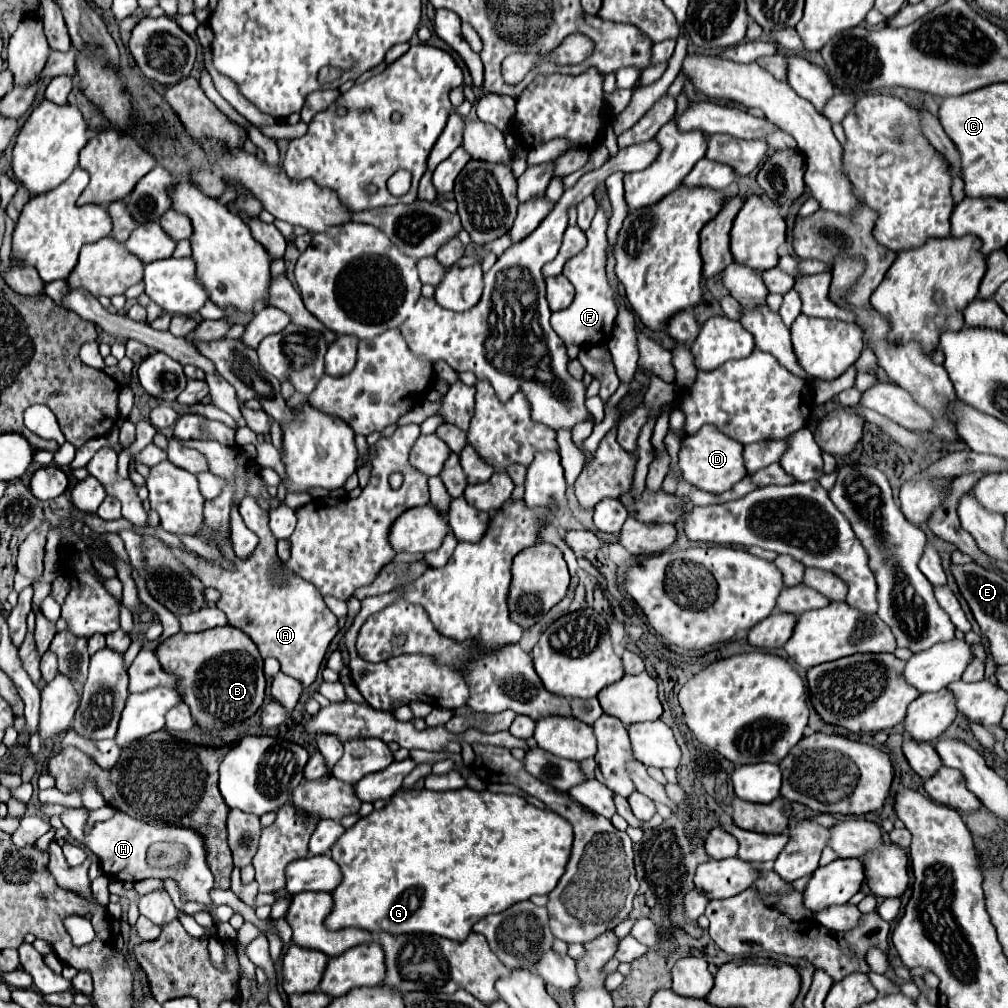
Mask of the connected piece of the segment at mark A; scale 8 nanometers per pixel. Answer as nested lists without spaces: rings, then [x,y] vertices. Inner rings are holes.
[[[245,496],[241,500],[239,514],[243,516],[245,526],[259,536],[259,544],[251,556],[239,558],[231,542],[223,544],[220,552],[218,547],[204,543],[199,537],[185,534],[178,538],[187,549],[194,552],[181,548],[169,550],[181,564],[187,566],[187,570],[191,570],[191,576],[203,582],[203,586],[219,590],[221,596],[217,600],[217,608],[227,614],[229,624],[249,634],[251,640],[259,646],[263,658],[277,658],[281,662],[281,672],[297,678],[307,688],[317,678],[325,652],[339,632],[337,616],[327,608],[319,590],[315,590],[315,586],[311,586],[309,582],[303,582],[301,578],[291,578],[287,586],[275,586],[267,580],[267,572],[263,570],[279,568],[279,558],[275,552],[277,540],[269,530],[269,514],[261,510],[261,506],[251,496]]]

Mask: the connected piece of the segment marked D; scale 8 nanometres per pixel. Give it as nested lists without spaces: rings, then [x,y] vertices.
[[[703,426],[699,434],[685,436],[679,450],[679,468],[689,484],[713,494],[731,490],[737,482],[741,482],[747,476],[743,462],[743,446],[739,446],[739,442],[735,442],[733,438],[719,434],[719,430],[715,430],[713,426]]]

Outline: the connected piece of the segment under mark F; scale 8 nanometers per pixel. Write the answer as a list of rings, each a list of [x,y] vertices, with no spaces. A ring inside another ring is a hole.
[[[599,208],[591,222],[591,228],[585,232],[587,246],[577,256],[567,260],[567,264],[563,268],[562,274],[567,276],[567,280],[574,286],[575,297],[569,308],[551,314],[551,328],[565,342],[565,346],[575,344],[581,348],[581,346],[585,346],[585,342],[601,344],[601,342],[609,340],[609,336],[613,332],[617,308],[615,308],[607,278],[605,278],[605,246],[607,246],[605,230],[607,230],[607,216]]]

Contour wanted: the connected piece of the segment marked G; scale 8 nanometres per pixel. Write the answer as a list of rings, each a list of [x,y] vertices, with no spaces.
[[[471,788],[447,792],[399,790],[385,808],[361,818],[333,844],[331,858],[339,864],[343,880],[331,892],[333,908],[325,918],[325,926],[329,930],[361,928],[373,938],[381,932],[393,936],[425,932],[463,942],[481,918],[503,912],[533,894],[549,894],[565,872],[571,842],[573,830],[567,820],[515,794],[475,792]]]

